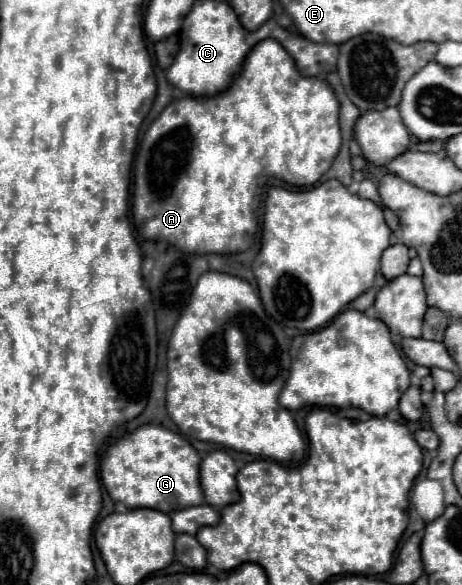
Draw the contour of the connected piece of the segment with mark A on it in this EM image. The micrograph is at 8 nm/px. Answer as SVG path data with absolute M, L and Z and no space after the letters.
M265 39L253 47L253 51L247 55L241 73L235 77L233 85L215 95L215 97L183 97L179 101L169 103L163 113L151 123L147 133L141 139L139 145L139 155L135 163L135 189L133 189L133 221L143 239L149 241L165 241L173 245L175 249L183 249L183 253L215 253L215 255L231 255L231 253L241 253L247 251L257 235L257 209L261 201L259 183L265 183L269 177L283 179L289 185L295 187L305 187L317 183L331 163L335 161L337 153L341 147L341 133L339 133L339 101L333 93L333 89L327 85L327 81L319 77L303 77L299 75L295 61L291 55L275 41L275 39Z

